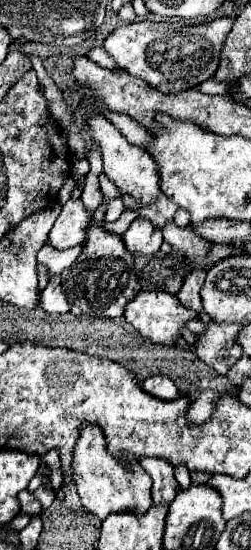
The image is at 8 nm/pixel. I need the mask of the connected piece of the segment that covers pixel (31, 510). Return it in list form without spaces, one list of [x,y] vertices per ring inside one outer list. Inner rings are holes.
[[[28,491],[18,493],[18,501],[20,501],[20,513],[22,515],[38,515],[42,511],[36,497],[32,493],[28,493]]]

